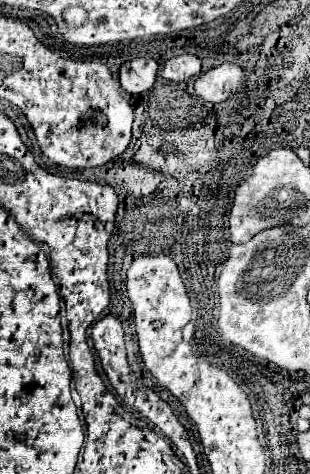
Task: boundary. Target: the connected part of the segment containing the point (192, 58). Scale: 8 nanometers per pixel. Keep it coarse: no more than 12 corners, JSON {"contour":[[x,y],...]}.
{"contour":[[178,55],[166,61],[162,77],[172,83],[198,79],[201,60]]}

